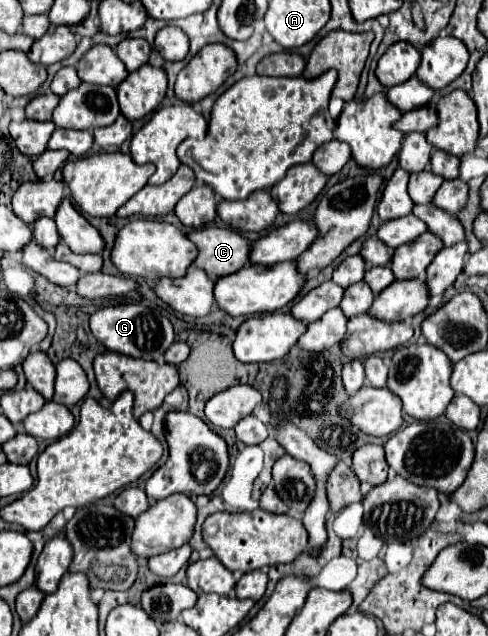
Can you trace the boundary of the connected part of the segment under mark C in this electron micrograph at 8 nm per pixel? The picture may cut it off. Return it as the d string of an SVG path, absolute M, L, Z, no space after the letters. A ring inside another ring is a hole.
M202 227L188 233L188 239L198 247L194 265L204 269L208 277L224 277L236 273L248 263L248 241L234 229Z

